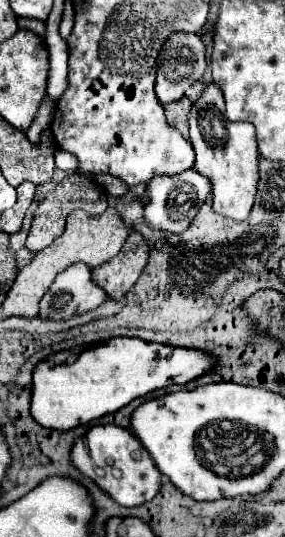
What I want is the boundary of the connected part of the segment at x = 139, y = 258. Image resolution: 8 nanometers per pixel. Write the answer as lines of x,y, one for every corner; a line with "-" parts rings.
131,233
123,243
123,249
99,269
91,271
91,279
113,299
121,301
125,293
137,283
145,263
149,249
139,233

